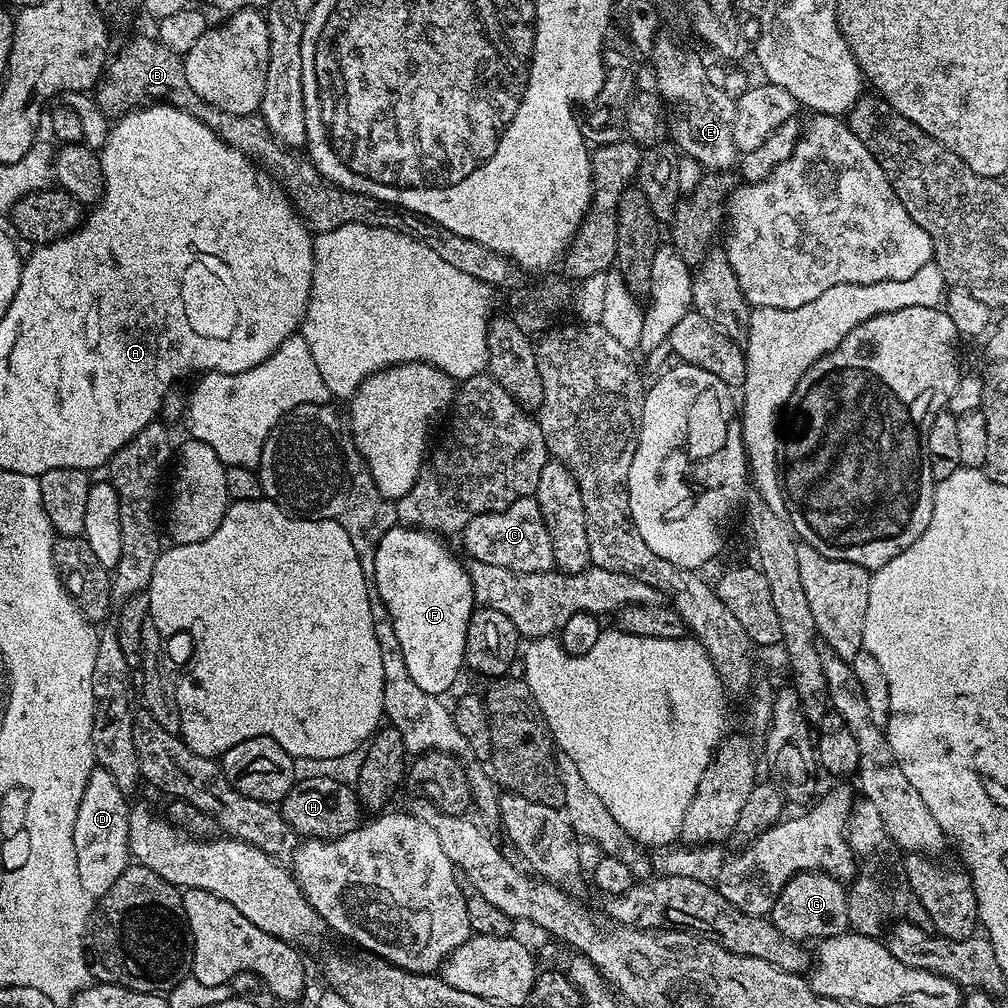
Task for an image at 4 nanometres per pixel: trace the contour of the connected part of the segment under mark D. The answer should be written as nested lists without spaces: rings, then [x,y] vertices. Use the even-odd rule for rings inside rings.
[[[99,766],[93,768],[86,788],[82,790],[82,800],[78,802],[78,816],[74,818],[74,850],[78,858],[78,874],[82,878],[82,887],[93,898],[99,898],[106,894],[106,890],[110,890],[110,886],[114,886],[114,882],[118,882],[118,878],[128,868],[130,863],[130,853],[128,851],[128,814],[130,811],[129,797],[118,786],[118,782],[114,782],[114,778],[110,778],[110,774],[106,774],[106,770]]]

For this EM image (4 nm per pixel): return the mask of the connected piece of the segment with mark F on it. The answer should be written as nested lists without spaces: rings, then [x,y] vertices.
[[[397,526],[386,530],[374,554],[374,582],[390,614],[390,622],[394,622],[394,634],[398,634],[398,646],[402,646],[402,658],[406,658],[410,678],[414,678],[414,682],[420,689],[426,690],[426,694],[443,697],[444,692],[455,686],[460,668],[465,667],[466,630],[477,602],[472,589],[472,576],[465,561],[460,561],[440,540],[443,539],[439,535],[424,532],[420,528]]]

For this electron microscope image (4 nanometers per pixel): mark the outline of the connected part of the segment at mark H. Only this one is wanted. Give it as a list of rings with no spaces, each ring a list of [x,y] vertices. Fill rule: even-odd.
[[[308,776],[297,779],[290,791],[279,801],[278,807],[284,821],[300,838],[336,840],[350,834],[362,823],[362,805],[351,783],[339,784],[332,776]]]

